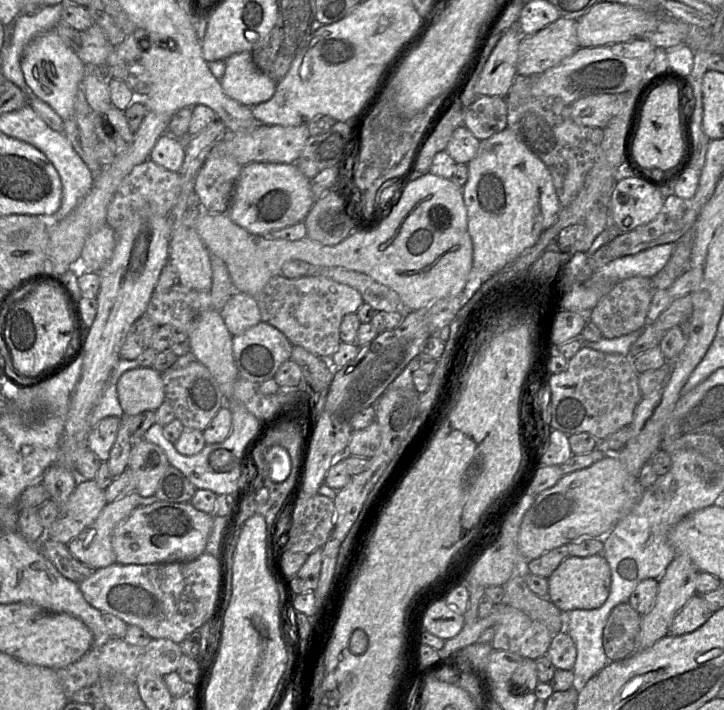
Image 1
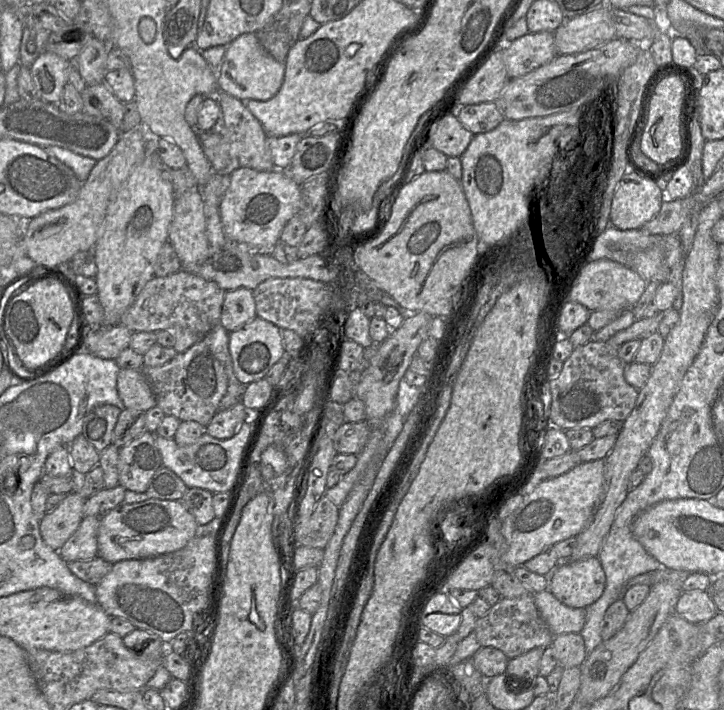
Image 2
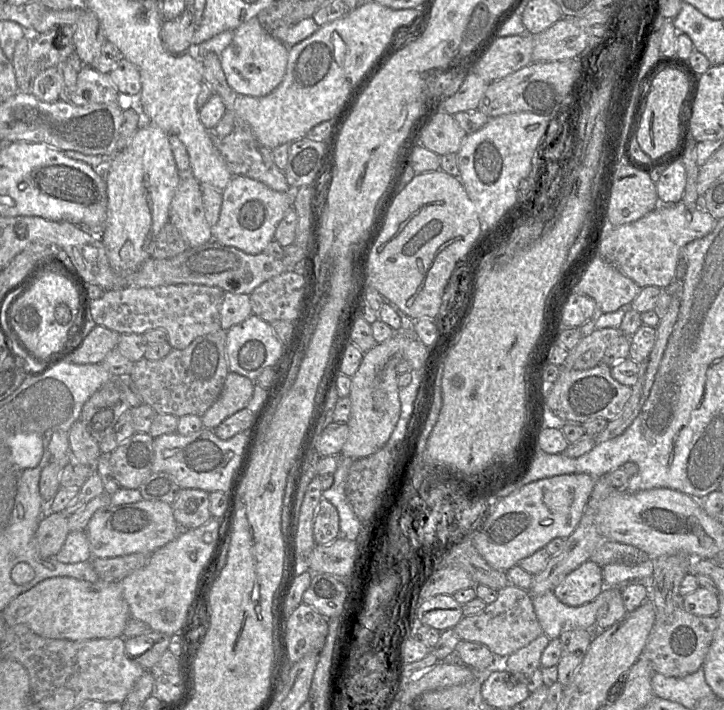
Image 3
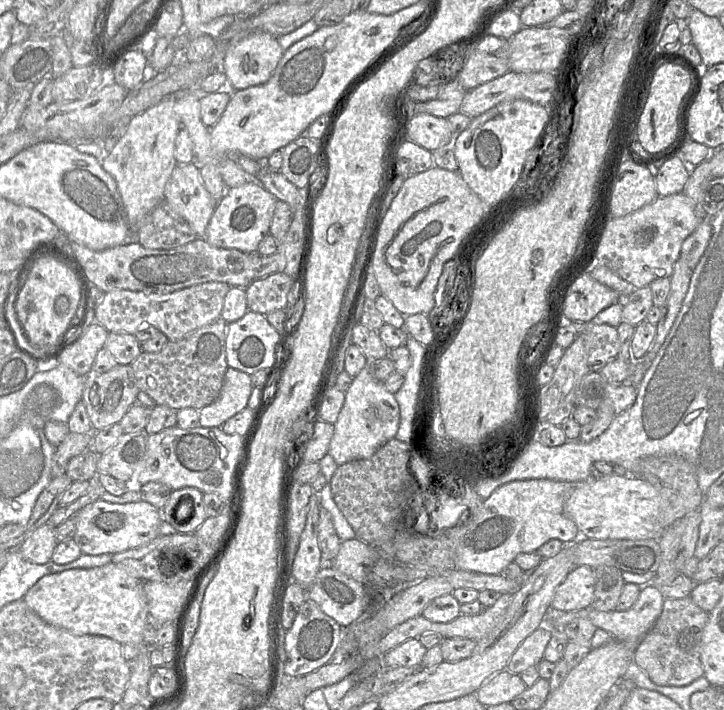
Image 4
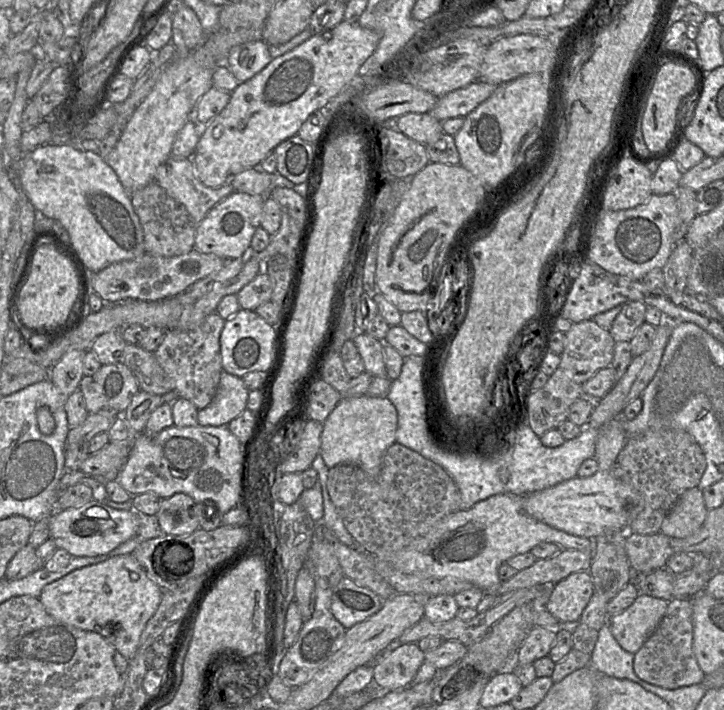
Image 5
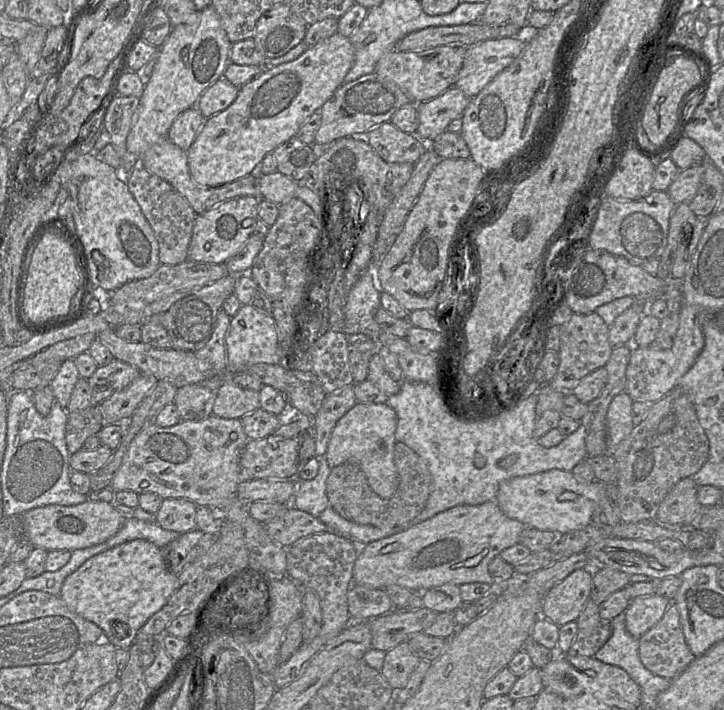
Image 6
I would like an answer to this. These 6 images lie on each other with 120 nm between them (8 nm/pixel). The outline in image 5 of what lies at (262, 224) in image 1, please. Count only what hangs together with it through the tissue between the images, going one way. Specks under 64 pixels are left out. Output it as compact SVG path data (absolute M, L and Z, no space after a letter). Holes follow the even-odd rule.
M233 191L214 207L196 226L194 248L223 259L247 257L255 229L260 226L262 206L266 196Z

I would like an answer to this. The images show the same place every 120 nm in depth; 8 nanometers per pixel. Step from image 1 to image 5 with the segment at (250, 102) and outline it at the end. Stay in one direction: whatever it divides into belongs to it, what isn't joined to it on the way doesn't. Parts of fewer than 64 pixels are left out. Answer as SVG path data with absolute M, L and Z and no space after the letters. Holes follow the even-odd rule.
M257 40L233 47L226 57L226 66L242 83L263 70L271 61L269 45Z

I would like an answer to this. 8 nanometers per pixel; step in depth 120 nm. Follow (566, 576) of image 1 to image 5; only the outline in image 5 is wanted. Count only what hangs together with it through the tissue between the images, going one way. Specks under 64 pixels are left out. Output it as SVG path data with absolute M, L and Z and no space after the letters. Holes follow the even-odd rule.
M580 570L557 582L546 608L563 625L576 625L594 593L590 572Z

